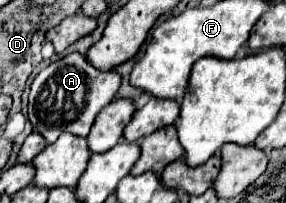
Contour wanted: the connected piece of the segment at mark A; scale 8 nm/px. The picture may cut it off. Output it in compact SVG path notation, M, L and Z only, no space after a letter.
M79 52L49 64L31 82L27 118L33 124L33 132L39 132L47 144L53 144L61 132L85 138L97 112L115 98L119 84L121 76L117 72L97 72Z

